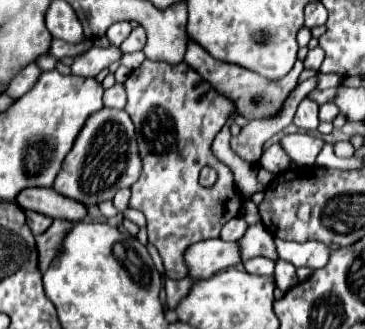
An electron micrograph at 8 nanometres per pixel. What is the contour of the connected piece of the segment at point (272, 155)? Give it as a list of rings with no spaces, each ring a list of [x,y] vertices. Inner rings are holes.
[[[271,145],[271,147],[263,153],[263,157],[261,157],[259,163],[261,163],[261,167],[265,167],[265,169],[271,171],[273,175],[277,175],[277,173],[289,169],[293,161],[291,161],[291,157],[283,151],[281,145]]]

